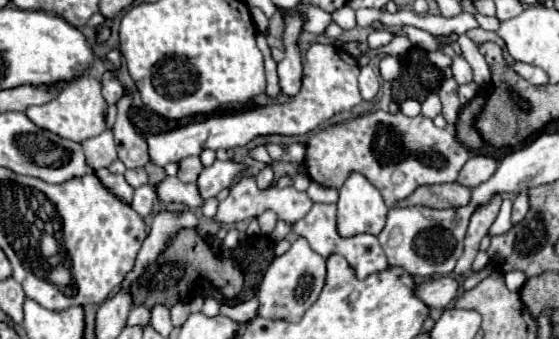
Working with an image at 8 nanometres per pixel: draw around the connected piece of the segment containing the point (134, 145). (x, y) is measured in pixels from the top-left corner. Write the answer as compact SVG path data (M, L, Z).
M124 93L120 97L120 101L116 103L118 117L112 127L112 133L114 133L120 161L128 169L134 169L134 167L144 167L150 157L148 157L148 145L146 145L144 137L136 133L136 129L132 127L130 119L128 119L130 105L132 105L132 93Z

